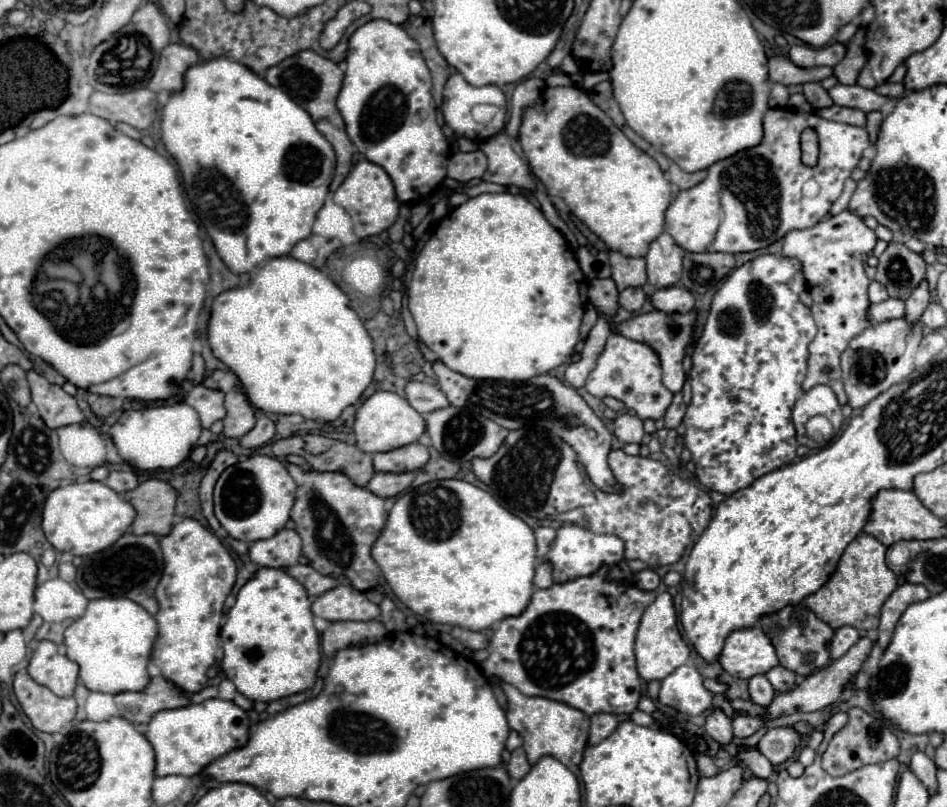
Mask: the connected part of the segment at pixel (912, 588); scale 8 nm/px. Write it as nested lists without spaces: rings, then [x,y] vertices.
[[[905,582],[901,584],[889,598],[887,602],[883,604],[883,610],[881,610],[881,624],[879,624],[879,640],[877,640],[877,646],[879,648],[885,648],[893,636],[893,628],[897,624],[897,620],[901,618],[901,614],[905,612],[905,608],[913,602],[921,602],[921,600],[927,600],[929,598],[929,592],[923,584],[911,584],[911,582]]]

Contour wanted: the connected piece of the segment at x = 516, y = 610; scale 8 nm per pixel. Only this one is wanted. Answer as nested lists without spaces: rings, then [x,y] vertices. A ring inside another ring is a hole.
[[[435,480],[435,482],[427,482],[419,488],[411,488],[405,494],[401,494],[395,502],[395,506],[389,512],[389,518],[385,522],[385,528],[381,530],[379,538],[375,540],[373,548],[371,548],[371,556],[377,562],[377,566],[381,568],[387,584],[391,586],[393,594],[415,614],[423,616],[429,622],[435,624],[453,624],[453,626],[461,626],[461,628],[469,628],[469,630],[487,630],[489,626],[493,626],[495,622],[507,618],[507,616],[519,616],[525,606],[529,604],[529,598],[535,590],[533,586],[533,574],[535,574],[535,564],[537,564],[537,556],[535,556],[535,536],[533,530],[517,516],[513,516],[509,510],[505,510],[489,492],[465,482],[465,480]]]

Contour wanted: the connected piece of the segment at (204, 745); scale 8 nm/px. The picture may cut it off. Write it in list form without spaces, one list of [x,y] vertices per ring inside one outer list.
[[[211,698],[201,704],[157,712],[157,716],[147,724],[145,736],[155,750],[155,776],[195,776],[213,760],[247,744],[249,718],[245,710],[233,702]]]

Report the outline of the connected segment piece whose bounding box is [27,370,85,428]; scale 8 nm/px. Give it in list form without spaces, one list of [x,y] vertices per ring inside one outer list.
[[[35,370],[27,372],[27,380],[31,386],[31,398],[37,406],[41,418],[49,428],[59,428],[67,424],[81,424],[85,414],[79,410],[77,400],[69,396],[61,386],[49,384]]]

